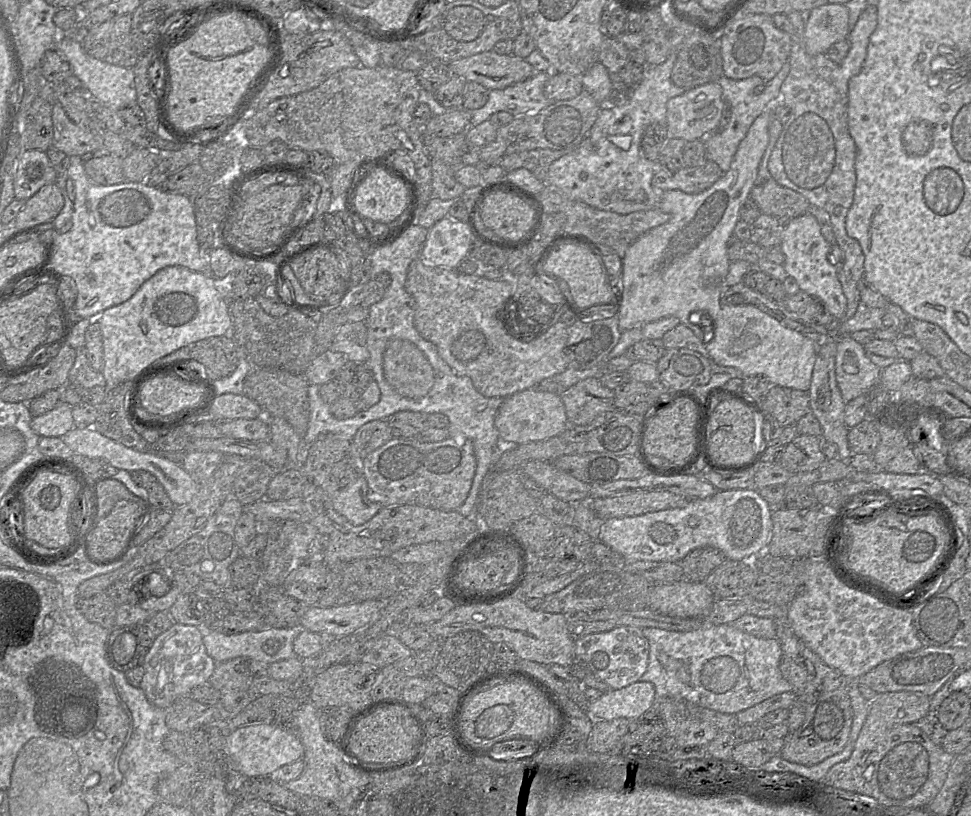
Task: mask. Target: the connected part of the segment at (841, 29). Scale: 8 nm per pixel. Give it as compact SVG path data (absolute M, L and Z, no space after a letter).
M827 3L810 11L805 24L805 48L809 55L825 54L836 42L844 40L850 33L849 11L845 4Z

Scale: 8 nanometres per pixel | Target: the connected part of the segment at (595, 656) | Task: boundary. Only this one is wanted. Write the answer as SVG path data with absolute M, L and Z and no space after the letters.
M619 625L610 631L593 633L576 639L576 659L595 677L605 682L611 690L621 689L640 681L647 670L649 659L649 643L642 629Z

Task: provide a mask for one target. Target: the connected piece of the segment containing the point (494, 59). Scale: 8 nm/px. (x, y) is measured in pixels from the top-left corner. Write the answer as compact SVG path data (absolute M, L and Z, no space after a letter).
M484 51L450 63L454 75L475 81L489 90L504 89L531 77L535 71L530 63L514 54Z

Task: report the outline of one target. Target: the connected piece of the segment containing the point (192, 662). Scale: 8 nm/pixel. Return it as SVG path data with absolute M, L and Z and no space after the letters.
M174 623L154 639L142 666L145 674L141 683L141 689L152 705L166 709L178 697L187 696L193 688L209 682L216 662L206 651L203 635L202 627Z

